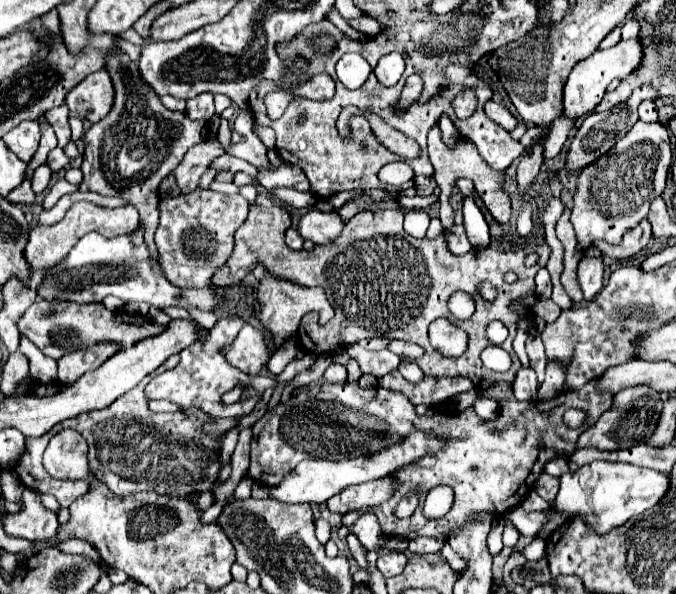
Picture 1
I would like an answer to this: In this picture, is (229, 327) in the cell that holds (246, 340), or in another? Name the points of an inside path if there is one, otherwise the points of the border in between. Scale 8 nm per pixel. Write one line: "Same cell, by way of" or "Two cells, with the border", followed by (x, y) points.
Two cells, with the border (245, 323), (240, 332), (238, 332), (236, 339), (230, 345), (221, 349), (224, 358), (227, 360)

